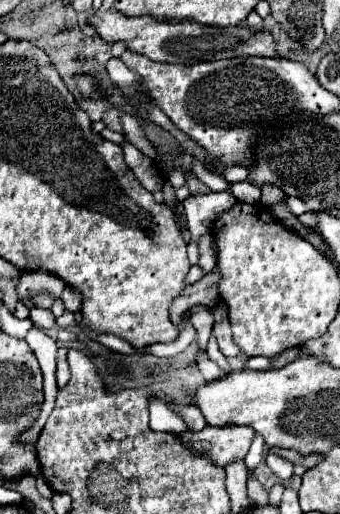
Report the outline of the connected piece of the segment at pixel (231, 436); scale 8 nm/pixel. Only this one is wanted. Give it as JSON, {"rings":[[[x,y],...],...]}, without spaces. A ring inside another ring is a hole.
{"rings":[[[207,425],[199,433],[179,433],[179,441],[187,443],[193,453],[201,453],[215,465],[225,467],[233,461],[243,461],[255,431],[251,427],[211,427]]]}

